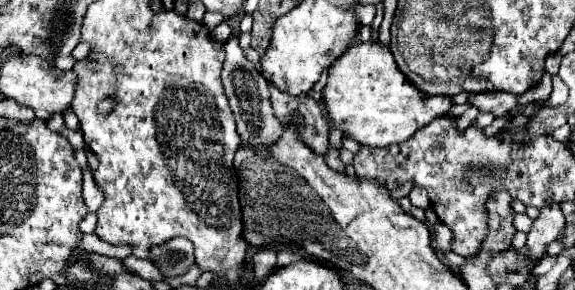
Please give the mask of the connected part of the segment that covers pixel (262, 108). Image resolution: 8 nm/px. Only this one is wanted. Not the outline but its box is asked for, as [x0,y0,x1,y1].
[222,36,284,146]

